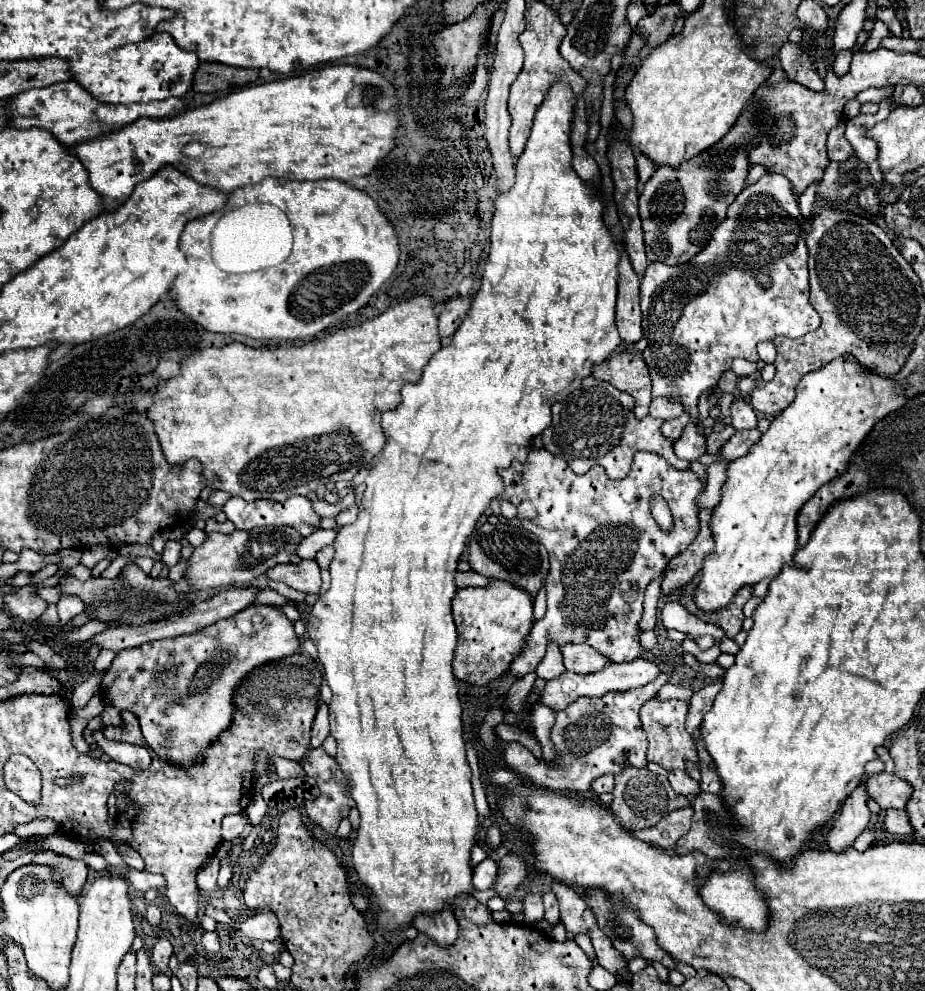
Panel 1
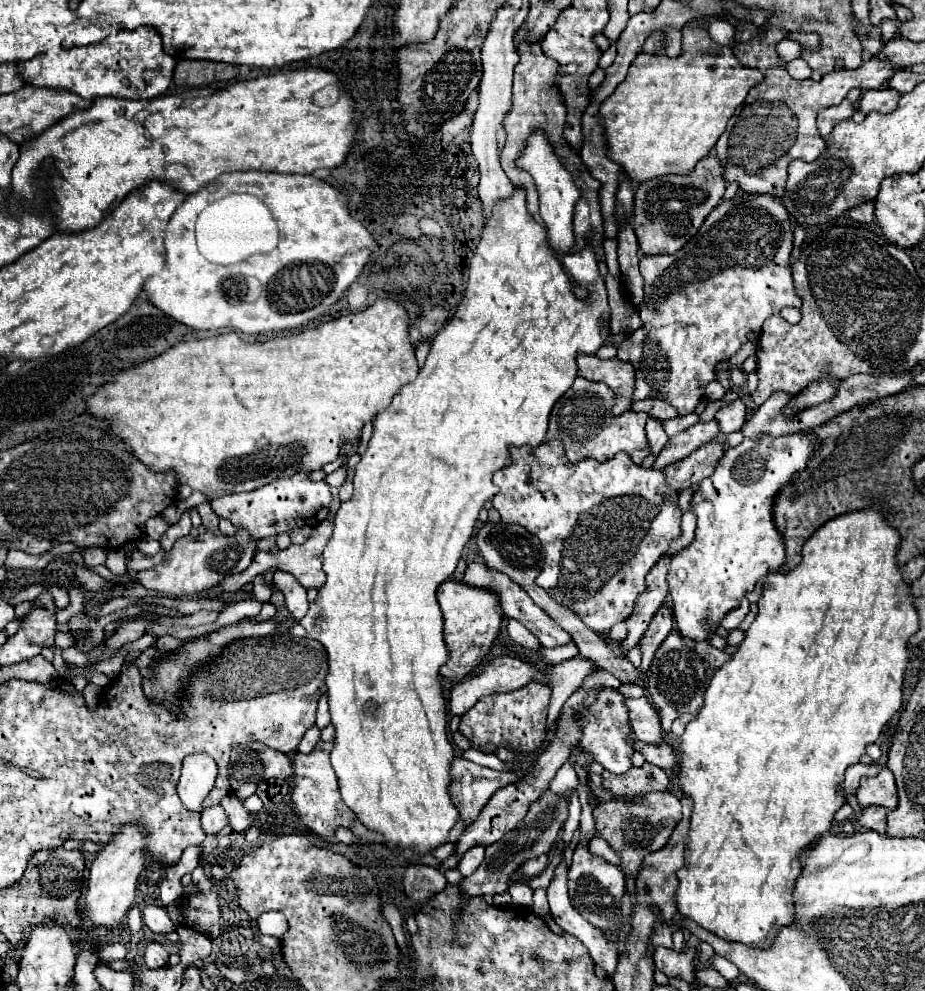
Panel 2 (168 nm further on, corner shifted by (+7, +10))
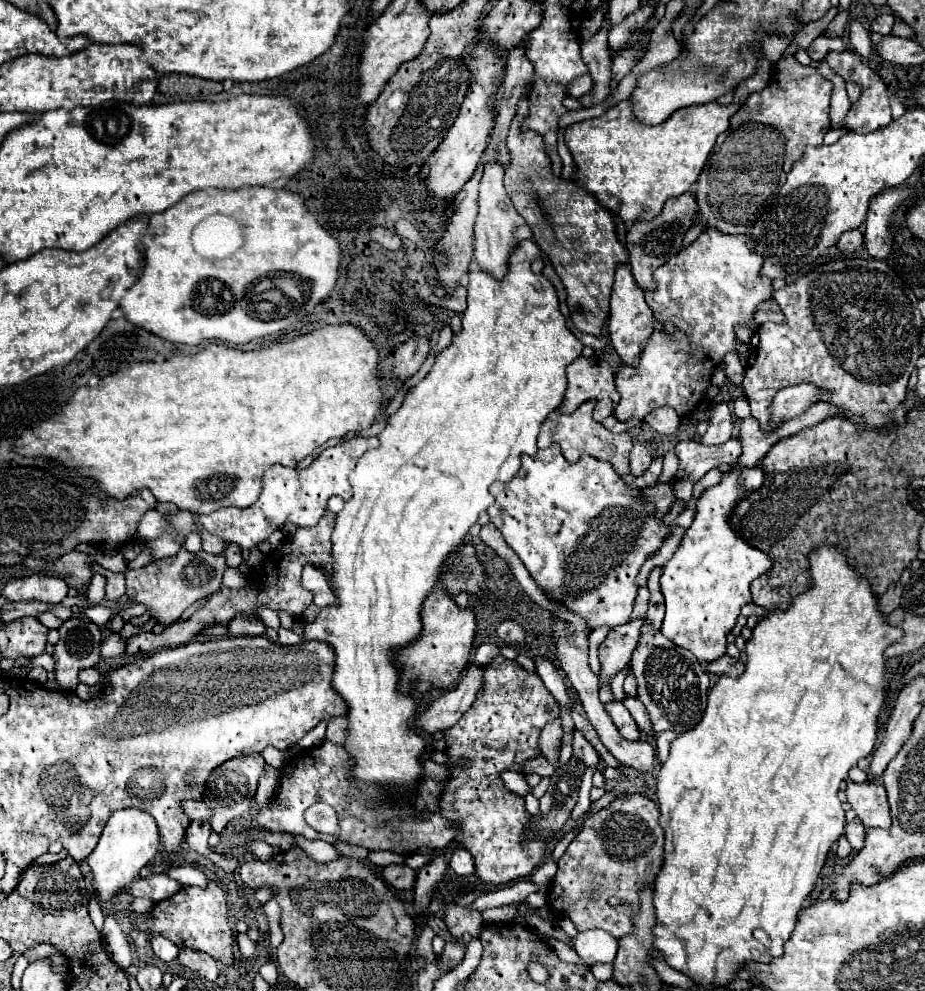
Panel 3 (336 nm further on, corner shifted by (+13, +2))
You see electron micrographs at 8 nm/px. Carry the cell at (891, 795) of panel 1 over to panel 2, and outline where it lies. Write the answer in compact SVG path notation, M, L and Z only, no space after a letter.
M883 766L877 776L863 778L857 790L857 800L863 808L865 806L885 806L893 810L897 806L897 786L895 786L895 778L891 770Z

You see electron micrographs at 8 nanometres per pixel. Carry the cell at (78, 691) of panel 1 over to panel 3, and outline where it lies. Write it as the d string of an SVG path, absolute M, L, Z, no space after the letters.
M112 633L101 644L101 658L111 658L122 654L125 650L125 639L118 633Z

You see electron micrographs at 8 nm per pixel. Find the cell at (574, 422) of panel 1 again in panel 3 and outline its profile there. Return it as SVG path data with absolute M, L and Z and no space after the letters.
M587 400L573 414L551 412L545 418L543 426L541 426L541 432L539 432L539 438L537 438L537 446L539 448L549 448L553 442L557 442L561 446L561 450L563 450L563 456L569 462L577 462L581 454L589 454L589 456L593 456L597 460L609 462L619 476L627 476L629 474L629 462L627 462L627 458L629 458L629 452L633 448L631 436L627 432L613 434L607 428L603 428L599 422L593 420L593 416L591 416L593 408L595 408L595 402Z

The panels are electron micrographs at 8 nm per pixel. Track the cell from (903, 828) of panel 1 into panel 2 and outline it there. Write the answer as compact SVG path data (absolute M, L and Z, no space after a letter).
M883 806L863 808L863 812L859 814L859 824L867 830L885 834L887 832L887 808L883 808Z

